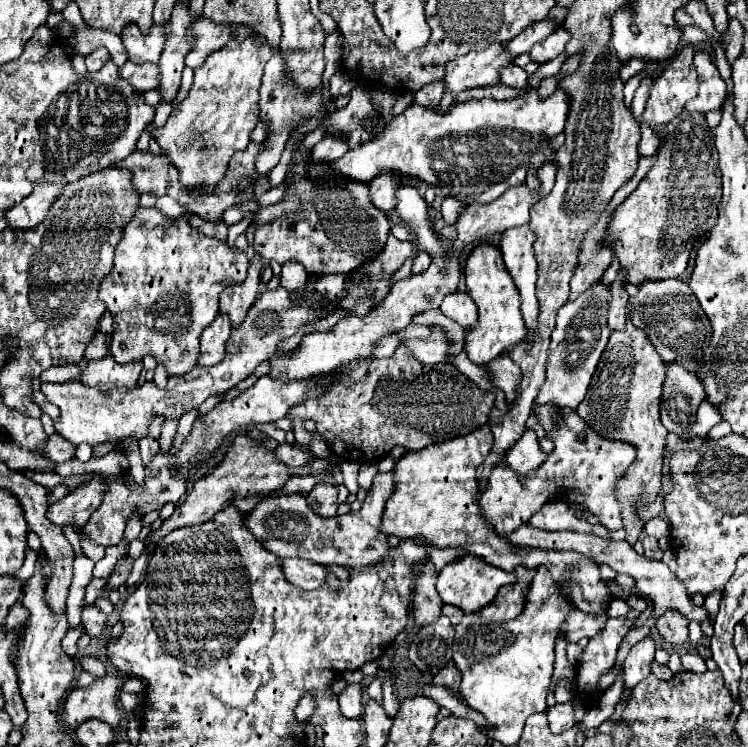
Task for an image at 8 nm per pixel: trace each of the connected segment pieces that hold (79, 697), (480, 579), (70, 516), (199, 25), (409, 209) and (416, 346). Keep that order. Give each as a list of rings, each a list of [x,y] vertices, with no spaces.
[[[106,675],[88,687],[72,689],[64,703],[64,727],[74,731],[88,719],[98,719],[110,727],[118,727],[124,715],[118,709],[116,693],[124,681],[126,677],[122,675]]]
[[[466,555],[464,559],[446,565],[438,575],[438,595],[446,605],[454,605],[462,609],[464,613],[478,613],[482,607],[490,605],[496,597],[498,589],[504,585],[512,585],[516,581],[514,573],[506,573],[490,563],[482,563],[482,559],[474,559],[472,555]]]
[[[92,479],[92,483],[86,483],[86,487],[62,497],[48,507],[46,517],[56,527],[72,527],[74,531],[80,531],[102,501],[102,483],[102,479]]]
[[[202,17],[188,29],[188,39],[194,41],[194,49],[186,57],[186,67],[196,69],[204,63],[206,55],[218,51],[232,37],[232,25],[216,25],[214,21]]]
[[[400,185],[396,197],[398,197],[396,211],[402,217],[402,221],[406,221],[406,225],[410,225],[410,229],[418,237],[418,245],[432,257],[442,255],[444,251],[442,241],[436,237],[434,229],[430,227],[428,203],[422,199],[418,189],[412,185]]]
[[[434,326],[430,339],[412,339],[406,341],[406,347],[410,347],[410,353],[426,363],[436,365],[442,363],[448,357],[448,341],[443,335],[441,326]]]

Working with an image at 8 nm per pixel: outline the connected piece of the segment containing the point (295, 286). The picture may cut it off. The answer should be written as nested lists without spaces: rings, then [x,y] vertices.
[[[286,263],[286,265],[282,265],[280,281],[282,281],[282,287],[286,287],[288,293],[304,295],[306,279],[308,279],[308,273],[304,271],[304,267],[300,263]]]

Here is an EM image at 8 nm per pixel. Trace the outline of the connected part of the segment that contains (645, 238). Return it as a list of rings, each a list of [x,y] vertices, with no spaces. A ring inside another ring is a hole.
[[[682,111],[682,113],[678,115],[678,119],[674,119],[674,123],[668,123],[668,125],[660,127],[660,139],[662,139],[662,143],[660,143],[658,159],[656,159],[654,167],[650,169],[650,173],[646,175],[646,179],[642,179],[640,185],[630,193],[630,197],[626,197],[626,199],[614,209],[614,213],[612,213],[610,221],[608,221],[606,237],[602,239],[602,247],[612,249],[614,257],[616,257],[618,263],[620,263],[620,269],[626,271],[624,281],[630,283],[630,285],[640,285],[642,281],[648,281],[648,279],[650,279],[650,281],[660,281],[660,279],[676,279],[676,277],[680,277],[680,275],[686,271],[686,267],[688,267],[690,251],[694,249],[694,245],[698,245],[702,239],[706,239],[706,235],[710,233],[710,227],[714,227],[716,217],[718,217],[718,199],[720,199],[720,193],[722,193],[722,191],[720,191],[722,183],[720,183],[720,171],[718,171],[718,153],[716,153],[716,147],[714,147],[714,129],[708,127],[706,117],[704,117],[702,113],[698,113],[698,111]]]

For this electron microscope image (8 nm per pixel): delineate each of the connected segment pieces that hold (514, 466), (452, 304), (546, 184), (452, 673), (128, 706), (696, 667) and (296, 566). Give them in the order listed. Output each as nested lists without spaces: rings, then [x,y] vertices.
[[[530,429],[522,435],[522,439],[518,439],[514,449],[510,449],[510,455],[506,455],[506,465],[520,475],[530,475],[544,461],[546,453],[540,449],[536,433]]]
[[[462,291],[448,295],[442,301],[440,311],[446,317],[450,317],[452,321],[460,323],[462,327],[472,327],[472,323],[476,323],[476,319],[478,319],[478,311],[476,311],[474,301],[470,299],[468,293],[462,293]]]
[[[546,165],[546,167],[542,167],[542,171],[538,171],[538,179],[540,179],[540,187],[542,187],[540,195],[546,195],[546,191],[552,189],[554,177],[556,177],[556,167],[554,165]]]
[[[450,663],[448,667],[444,667],[436,677],[434,677],[434,681],[430,683],[430,685],[440,685],[440,687],[450,687],[454,693],[456,693],[456,689],[458,689],[458,685],[460,685],[460,679],[462,679],[462,675],[460,675],[460,671]]]
[[[121,692],[119,700],[122,707],[128,712],[133,712],[138,707],[138,695],[135,693]]]
[[[692,653],[682,655],[682,665],[686,671],[692,671],[692,673],[704,673],[708,669],[706,661],[700,655],[692,655]]]
[[[292,557],[292,559],[282,559],[280,567],[286,581],[290,581],[300,589],[318,589],[326,583],[326,569],[318,563]]]

